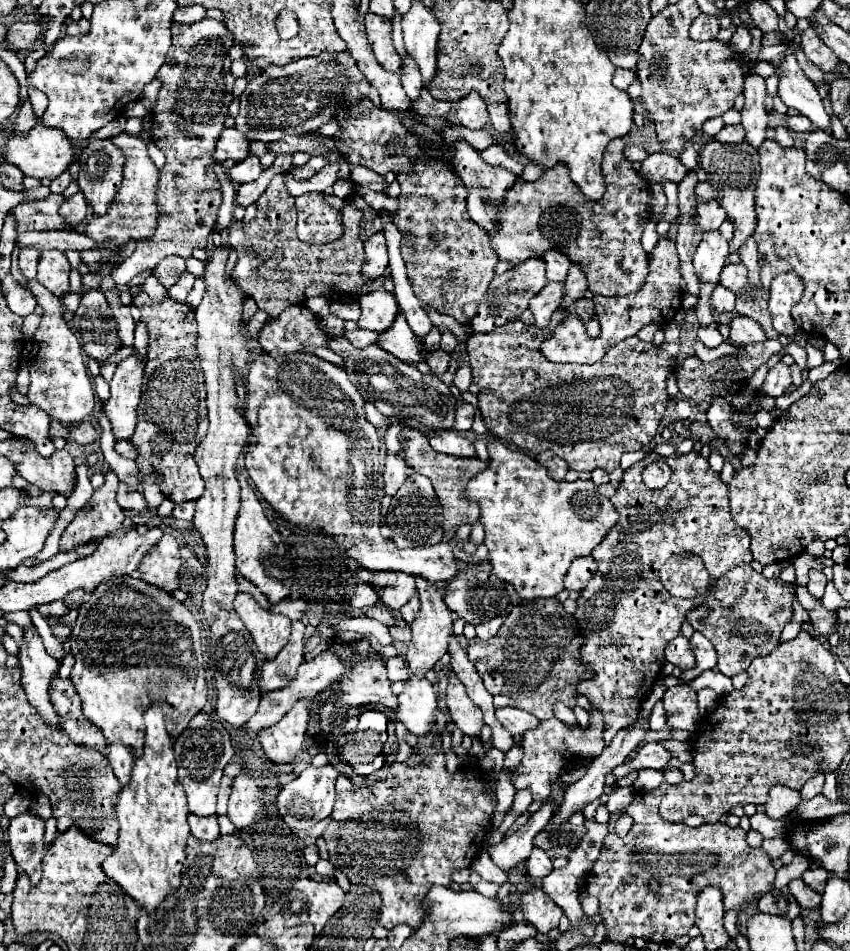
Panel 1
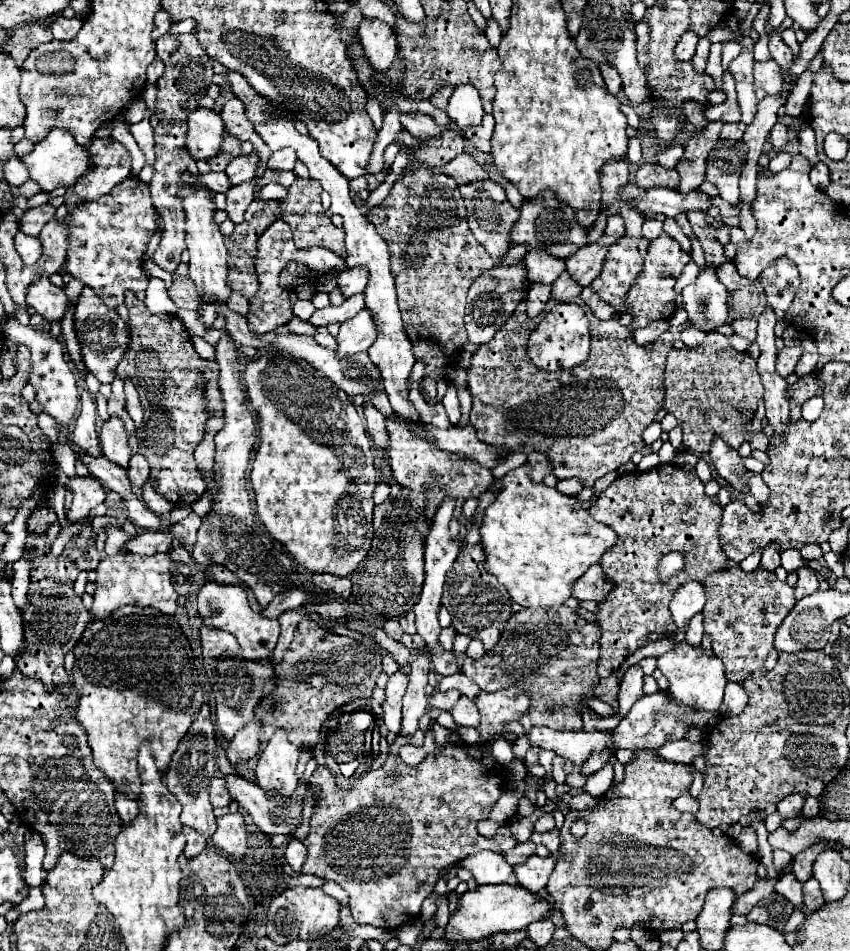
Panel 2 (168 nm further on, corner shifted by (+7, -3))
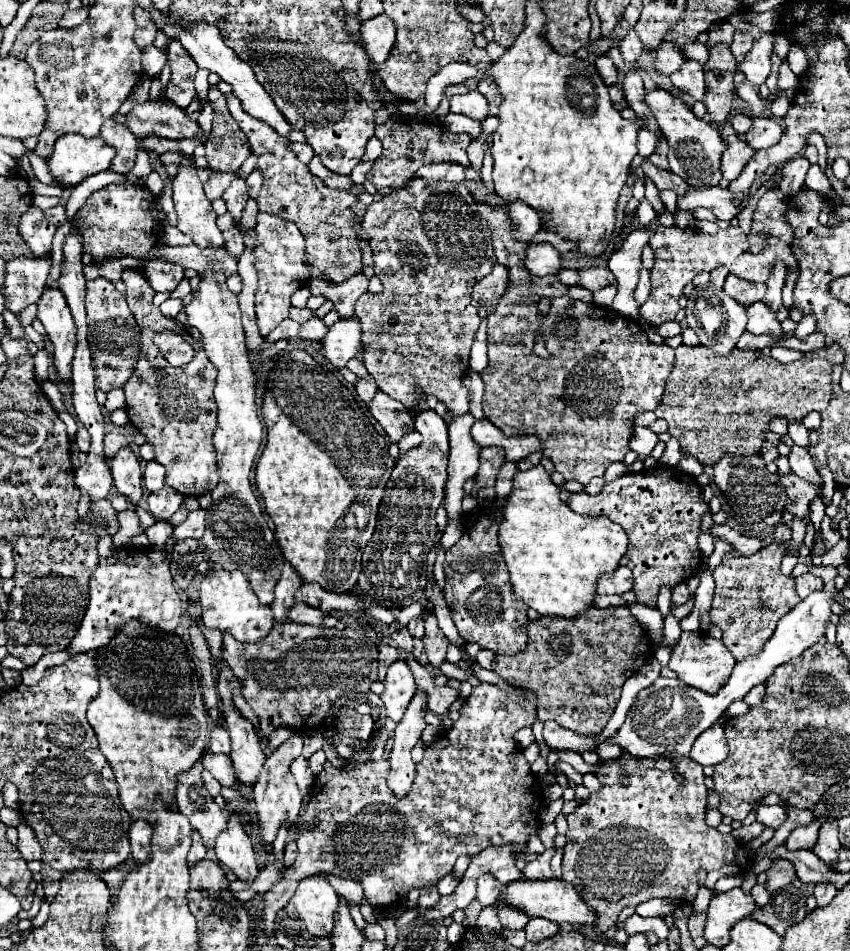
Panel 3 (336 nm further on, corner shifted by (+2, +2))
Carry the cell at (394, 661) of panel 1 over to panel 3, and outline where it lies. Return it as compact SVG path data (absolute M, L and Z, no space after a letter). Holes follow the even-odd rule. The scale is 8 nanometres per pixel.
M389 645L379 647L379 681L385 679L385 667L389 667L391 661L395 661L397 657L401 657L401 655L395 647L389 647Z

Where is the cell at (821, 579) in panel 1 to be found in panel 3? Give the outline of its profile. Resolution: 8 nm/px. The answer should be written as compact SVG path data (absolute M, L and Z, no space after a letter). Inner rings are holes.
M811 573L795 577L795 583L797 583L797 593L799 593L801 599L805 599L811 591L821 591L823 589L823 579L815 577Z

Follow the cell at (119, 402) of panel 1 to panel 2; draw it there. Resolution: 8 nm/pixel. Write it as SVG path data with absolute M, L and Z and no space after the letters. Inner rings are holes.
M110 416L108 420L104 420L102 430L100 430L100 444L102 444L102 452L108 460L128 468L132 450L128 446L128 436L126 436L122 418Z

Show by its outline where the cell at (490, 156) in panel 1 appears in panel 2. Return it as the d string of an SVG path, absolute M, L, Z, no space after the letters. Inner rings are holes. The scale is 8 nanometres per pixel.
M468 152L458 154L452 162L448 162L442 168L434 168L434 172L446 172L446 174L454 176L454 180L458 184L468 184L468 182L476 182L476 180L490 178L486 166L480 164L480 162L476 162Z

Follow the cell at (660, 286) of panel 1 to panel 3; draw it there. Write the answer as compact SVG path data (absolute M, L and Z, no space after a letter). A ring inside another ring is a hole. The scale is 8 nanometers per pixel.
M659 225L657 229L653 229L649 233L649 245L655 253L655 265L651 269L651 295L649 299L639 307L641 317L649 323L649 325L663 325L665 321L673 321L677 311L679 311L679 297L683 295L683 287L687 283L693 281L695 275L703 273L703 271L713 271L719 265L725 265L729 269L729 273L747 279L747 281L755 281L755 283L765 283L767 275L771 273L771 247L775 247L775 259L781 259L787 263L787 267L791 269L795 265L795 257L789 245L785 245L783 241L779 241L777 237L769 235L765 239L765 251L759 255L753 255L749 251L749 241L747 235L739 229L739 227L727 227L727 229L719 229L717 233L709 235L703 233L697 227L687 227L681 229L677 225L671 227L663 227Z

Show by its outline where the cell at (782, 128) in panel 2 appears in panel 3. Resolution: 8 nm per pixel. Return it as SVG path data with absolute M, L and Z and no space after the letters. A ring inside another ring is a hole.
M759 117L759 119L753 119L751 129L745 133L745 141L751 143L753 149L765 149L777 143L781 135L783 135L783 129L779 127L777 121Z

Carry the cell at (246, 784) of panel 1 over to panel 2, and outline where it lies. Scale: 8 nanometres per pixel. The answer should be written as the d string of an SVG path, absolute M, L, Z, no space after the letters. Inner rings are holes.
M234 810L218 818L218 830L212 834L214 846L220 848L232 860L238 860L246 852L246 822L244 816Z

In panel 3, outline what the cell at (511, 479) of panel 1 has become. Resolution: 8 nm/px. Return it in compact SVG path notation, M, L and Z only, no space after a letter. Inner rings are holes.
M543 465L515 473L513 491L503 511L505 519L499 527L499 545L511 573L515 595L539 615L575 619L593 607L597 579L613 573L629 547L625 529L605 517L593 519L571 511L559 499L559 489Z

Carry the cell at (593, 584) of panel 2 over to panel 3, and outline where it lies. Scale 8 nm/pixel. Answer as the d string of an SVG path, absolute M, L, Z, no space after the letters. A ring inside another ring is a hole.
M619 567L611 575L603 575L597 583L599 595L623 595L633 589L633 573L629 567Z

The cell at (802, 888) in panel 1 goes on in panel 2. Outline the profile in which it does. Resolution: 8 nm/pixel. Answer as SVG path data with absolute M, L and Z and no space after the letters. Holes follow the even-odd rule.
M790 872L790 874L782 874L774 886L774 890L778 894L782 894L786 900L790 900L794 904L794 908L802 908L804 906L804 898L802 898L802 884L800 880Z

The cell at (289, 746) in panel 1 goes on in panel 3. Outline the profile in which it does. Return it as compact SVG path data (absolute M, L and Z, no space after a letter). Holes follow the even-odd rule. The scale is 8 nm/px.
M299 733L291 735L283 745L277 747L277 751L267 757L263 771L259 775L257 785L253 787L253 801L255 801L255 813L257 813L257 823L259 823L259 835L265 843L273 843L277 837L277 831L281 825L297 825L301 819L301 811L303 811L303 797L295 785L295 779L289 771L289 765L295 757L301 755L303 749L303 737Z

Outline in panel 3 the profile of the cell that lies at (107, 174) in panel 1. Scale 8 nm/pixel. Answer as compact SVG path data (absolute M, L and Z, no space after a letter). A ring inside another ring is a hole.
M107 119L107 123L103 123L103 127L101 127L101 137L117 149L117 155L111 163L111 171L127 173L135 165L135 157L137 157L135 135L131 135L131 131L127 131L127 125Z

